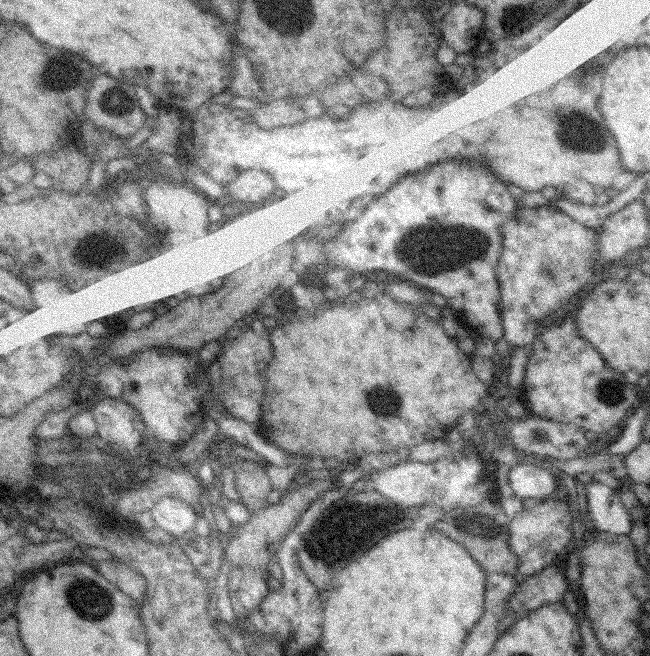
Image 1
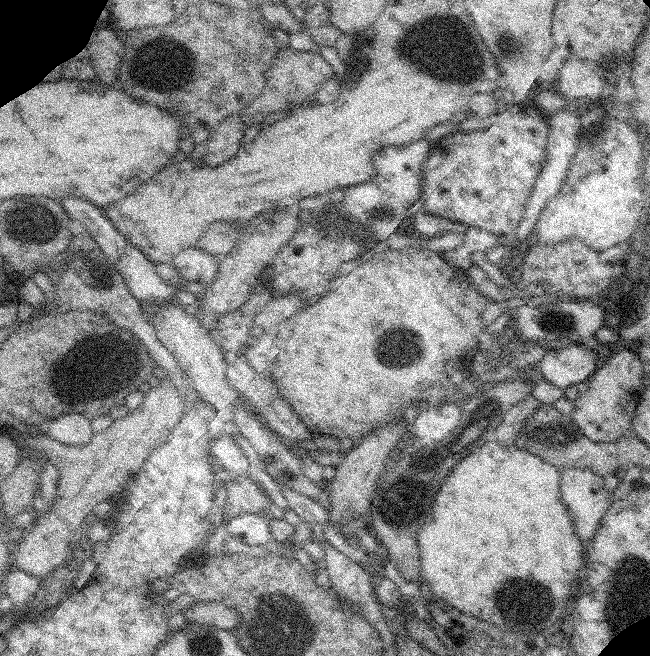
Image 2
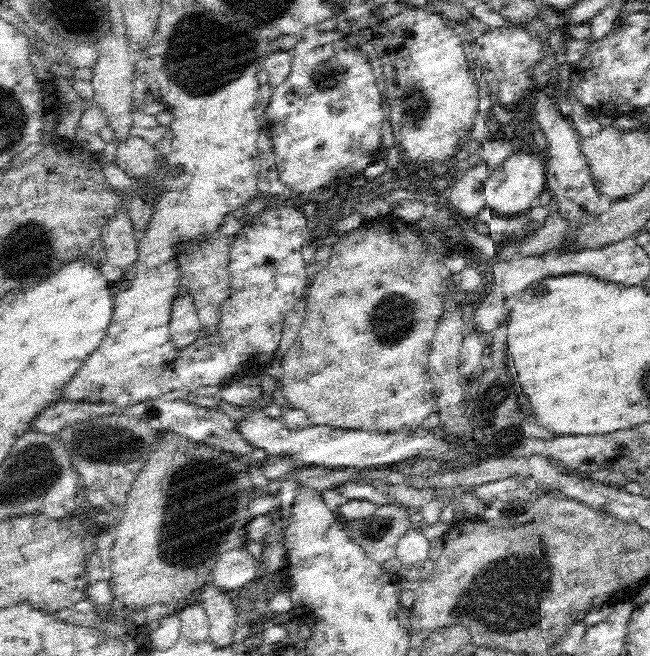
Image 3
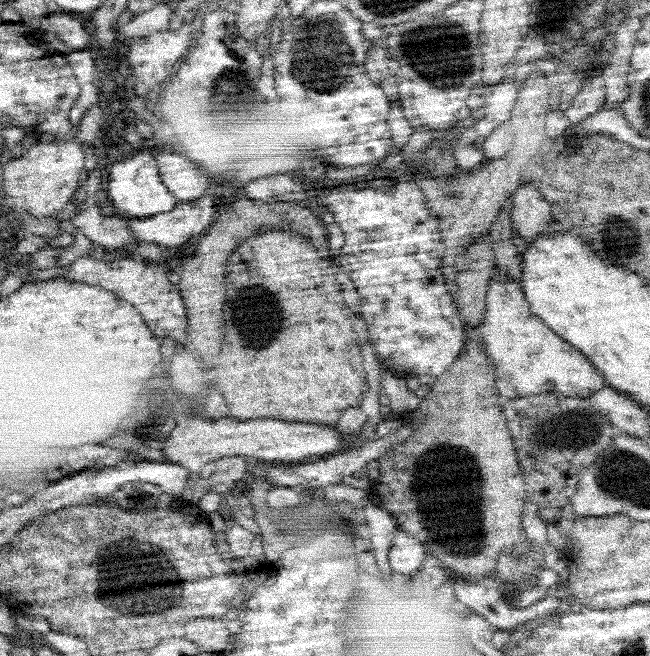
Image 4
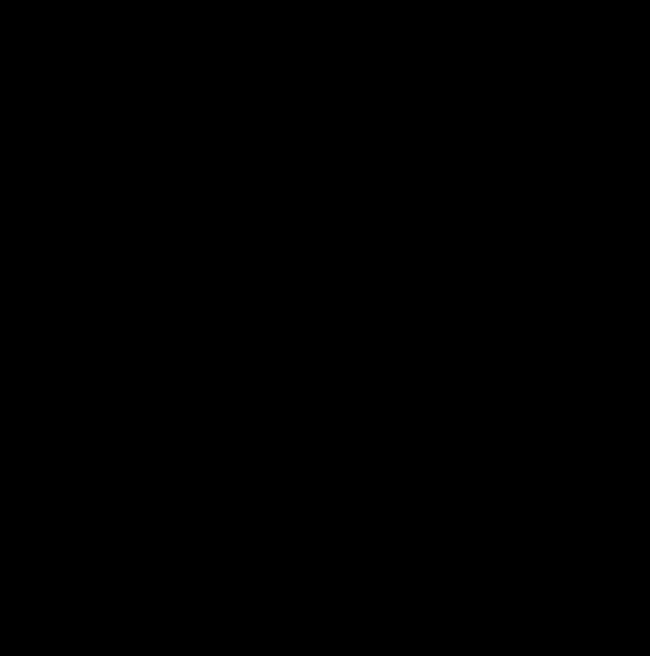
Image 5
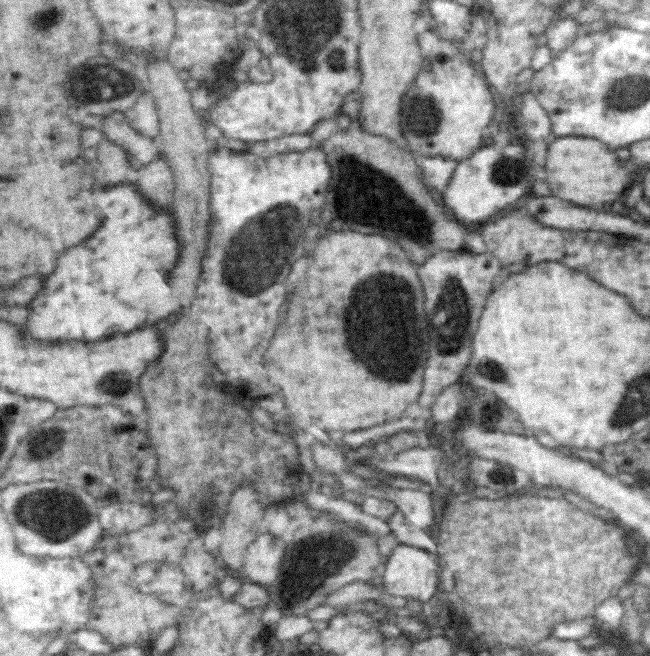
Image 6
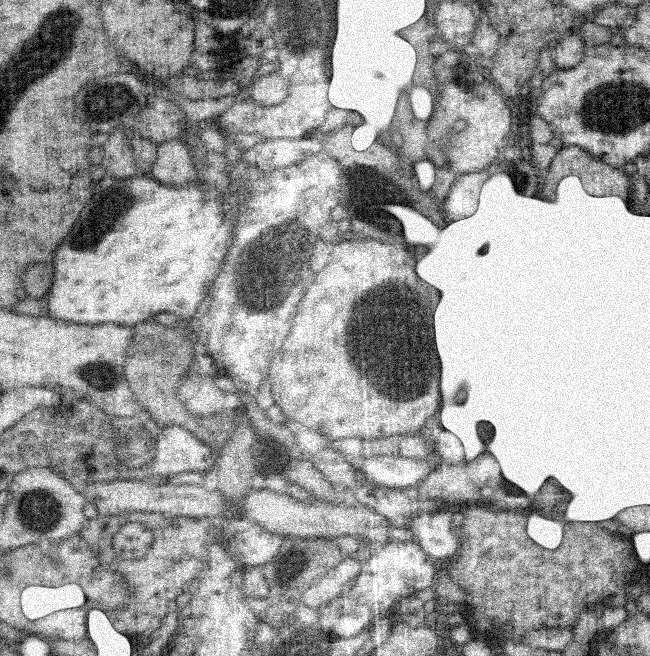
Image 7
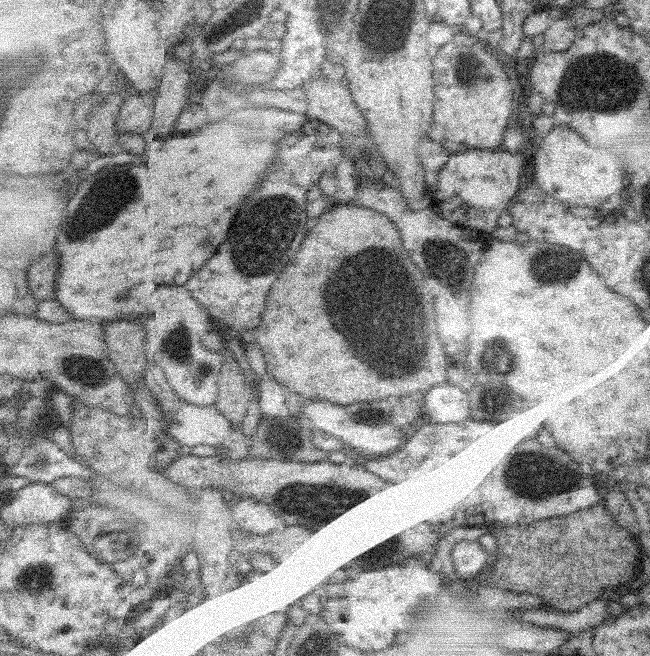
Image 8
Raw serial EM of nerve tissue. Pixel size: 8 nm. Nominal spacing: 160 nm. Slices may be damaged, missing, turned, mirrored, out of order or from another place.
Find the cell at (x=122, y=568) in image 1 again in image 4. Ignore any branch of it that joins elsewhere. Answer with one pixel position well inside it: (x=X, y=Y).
(x=211, y=635)

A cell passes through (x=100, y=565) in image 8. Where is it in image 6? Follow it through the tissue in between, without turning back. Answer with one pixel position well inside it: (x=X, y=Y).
(x=53, y=597)

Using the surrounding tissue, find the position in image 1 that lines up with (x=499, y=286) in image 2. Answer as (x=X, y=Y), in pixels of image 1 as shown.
(x=498, y=380)

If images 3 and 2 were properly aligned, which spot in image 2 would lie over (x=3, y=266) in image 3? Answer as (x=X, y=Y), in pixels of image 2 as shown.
(x=138, y=60)

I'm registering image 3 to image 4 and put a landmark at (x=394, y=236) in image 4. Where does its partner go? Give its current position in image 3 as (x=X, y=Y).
(x=256, y=246)

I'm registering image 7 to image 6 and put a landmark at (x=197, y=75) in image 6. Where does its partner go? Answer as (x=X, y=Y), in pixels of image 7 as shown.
(x=207, y=86)

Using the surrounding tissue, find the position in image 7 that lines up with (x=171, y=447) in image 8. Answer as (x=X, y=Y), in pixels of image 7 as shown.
(x=180, y=477)

